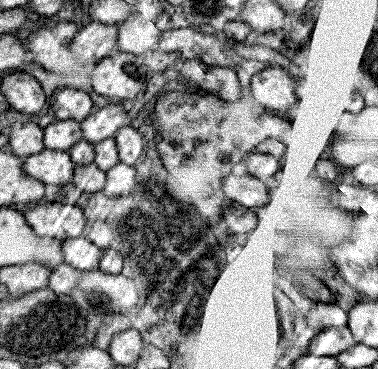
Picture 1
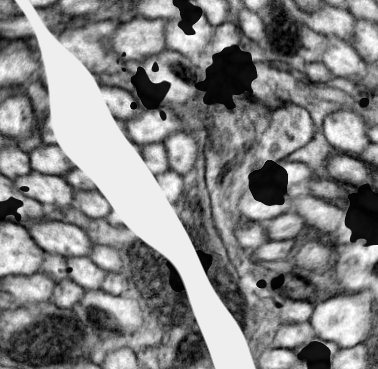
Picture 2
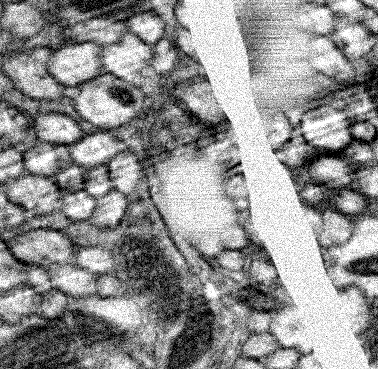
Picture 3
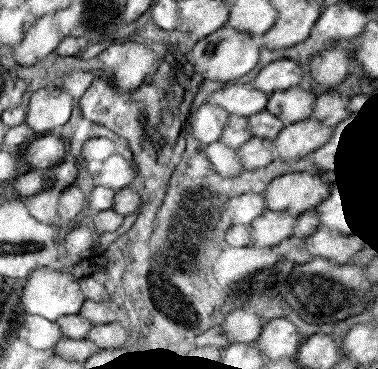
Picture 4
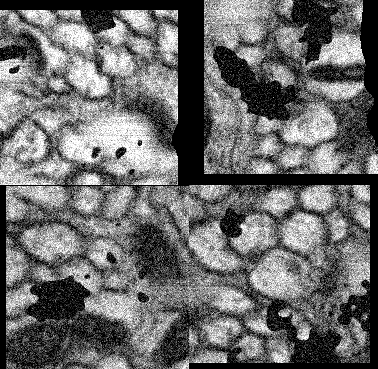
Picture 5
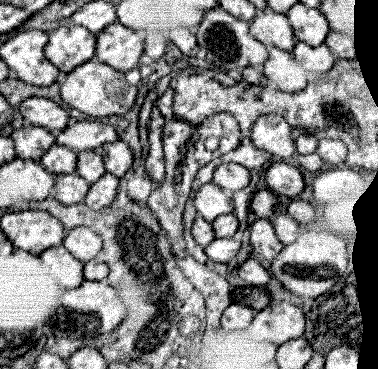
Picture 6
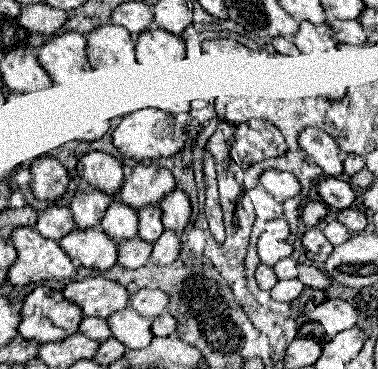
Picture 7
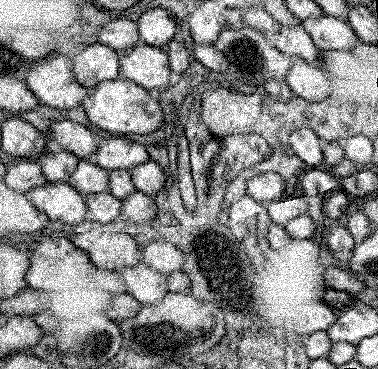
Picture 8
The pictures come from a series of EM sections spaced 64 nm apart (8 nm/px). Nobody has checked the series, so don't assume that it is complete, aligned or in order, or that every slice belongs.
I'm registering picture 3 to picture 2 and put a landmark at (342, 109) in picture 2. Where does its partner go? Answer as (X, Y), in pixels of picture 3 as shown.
(321, 104)

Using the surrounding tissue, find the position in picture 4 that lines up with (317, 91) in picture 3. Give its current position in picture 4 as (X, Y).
(55, 69)

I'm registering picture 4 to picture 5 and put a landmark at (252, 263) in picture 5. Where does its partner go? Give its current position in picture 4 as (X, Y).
(250, 43)

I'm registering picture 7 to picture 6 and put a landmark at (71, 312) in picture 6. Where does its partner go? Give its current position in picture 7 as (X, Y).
(136, 368)

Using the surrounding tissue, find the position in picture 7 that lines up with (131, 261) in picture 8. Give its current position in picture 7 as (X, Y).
(125, 309)

